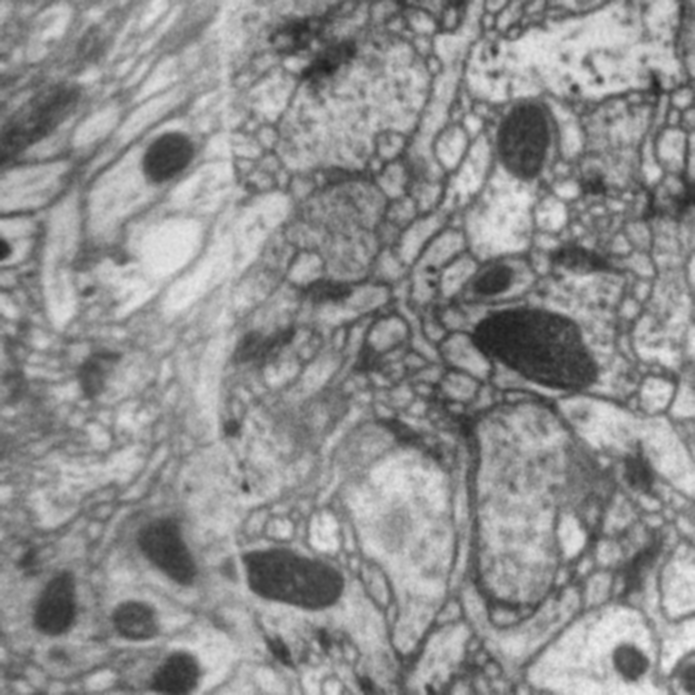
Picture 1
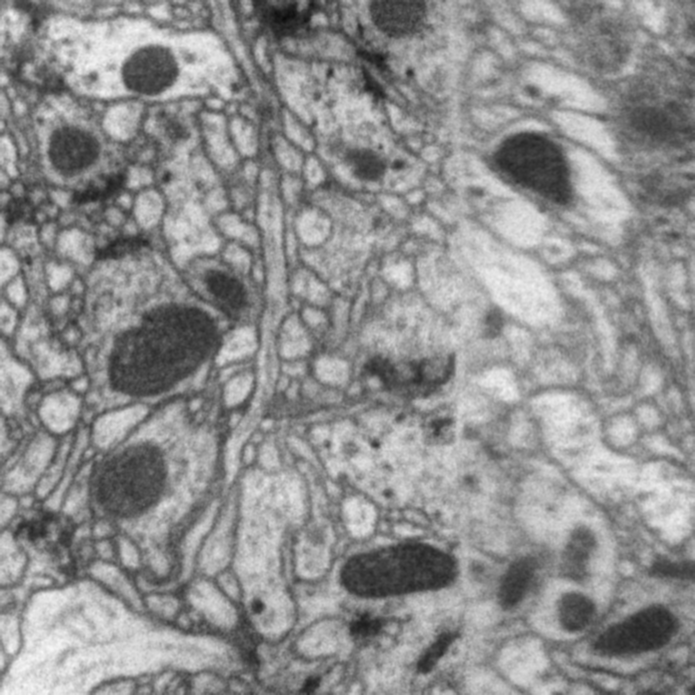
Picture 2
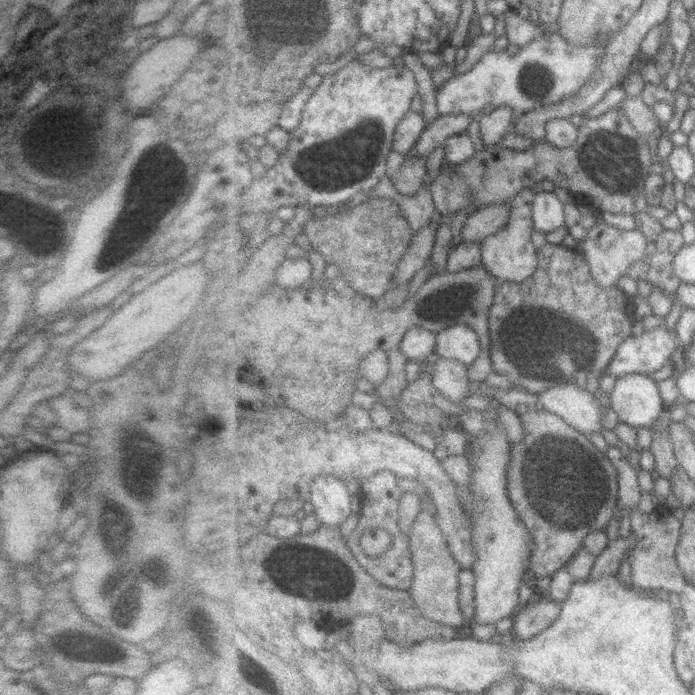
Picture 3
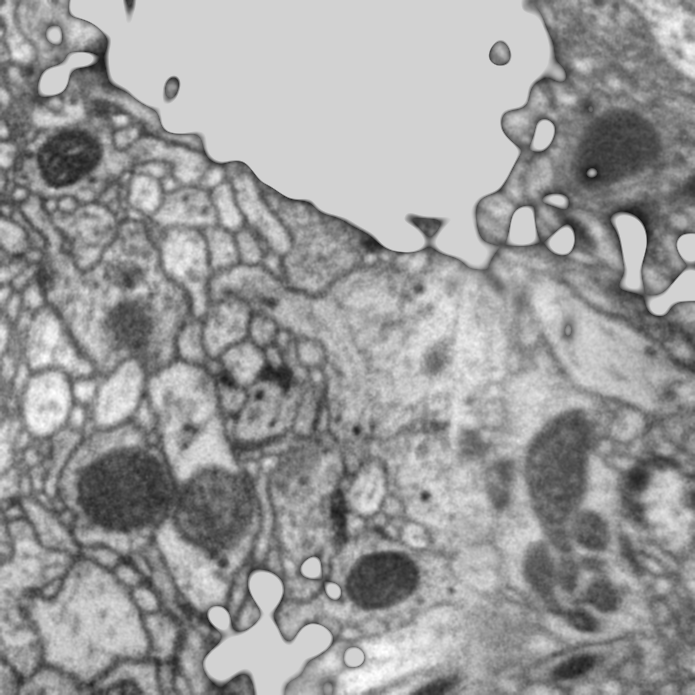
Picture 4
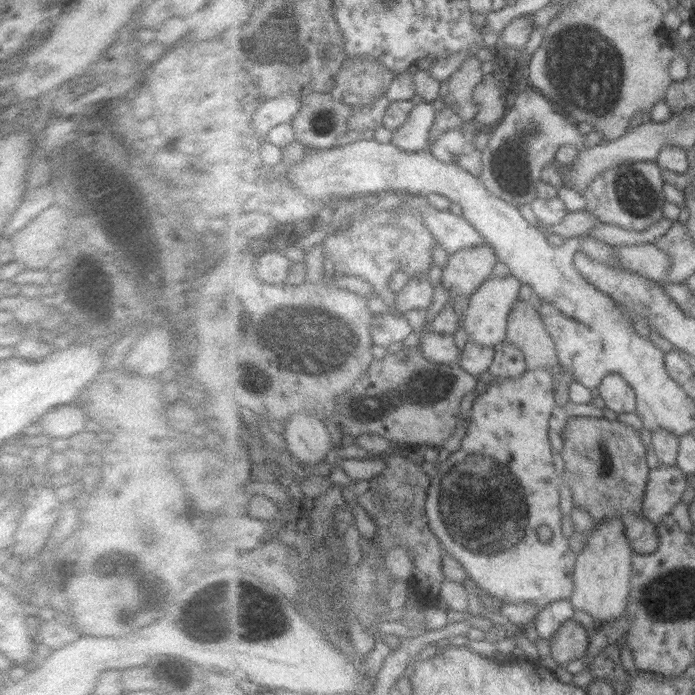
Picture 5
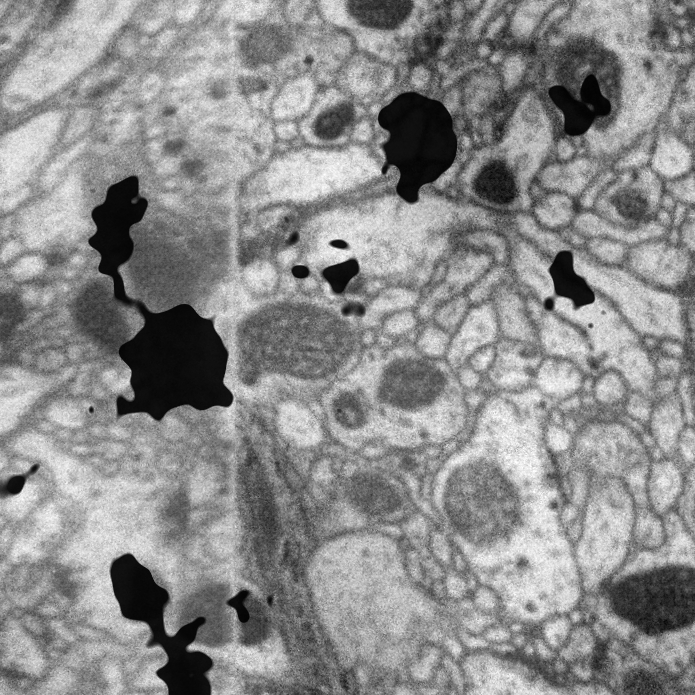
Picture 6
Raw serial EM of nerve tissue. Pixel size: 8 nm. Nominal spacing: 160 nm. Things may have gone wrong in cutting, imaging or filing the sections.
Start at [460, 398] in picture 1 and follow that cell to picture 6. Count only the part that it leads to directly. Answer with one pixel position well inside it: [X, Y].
[434, 342]

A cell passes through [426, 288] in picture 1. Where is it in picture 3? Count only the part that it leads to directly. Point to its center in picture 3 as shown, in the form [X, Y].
[490, 220]

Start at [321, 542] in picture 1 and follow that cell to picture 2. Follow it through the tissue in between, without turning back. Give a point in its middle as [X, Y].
[358, 512]

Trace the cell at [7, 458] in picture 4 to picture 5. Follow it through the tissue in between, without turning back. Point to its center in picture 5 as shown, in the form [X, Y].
[361, 168]

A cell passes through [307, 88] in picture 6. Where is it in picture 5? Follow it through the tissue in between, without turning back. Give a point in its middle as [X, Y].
[285, 109]

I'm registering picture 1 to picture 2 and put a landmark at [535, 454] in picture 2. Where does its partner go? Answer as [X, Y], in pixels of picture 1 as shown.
[162, 447]

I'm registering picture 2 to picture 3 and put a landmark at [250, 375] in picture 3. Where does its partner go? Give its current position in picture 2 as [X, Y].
[441, 386]

